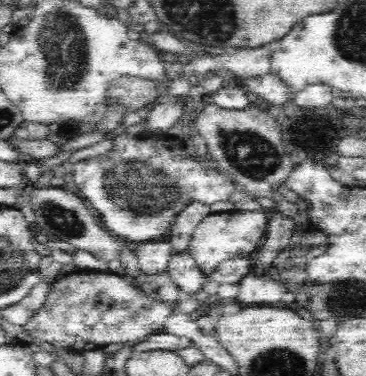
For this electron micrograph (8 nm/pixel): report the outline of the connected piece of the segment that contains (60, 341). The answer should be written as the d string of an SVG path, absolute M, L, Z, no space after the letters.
M71 274L49 284L45 302L21 326L37 342L41 340L73 354L85 354L113 342L135 346L149 336L157 336L163 332L163 324L175 310L177 302L179 300L155 298L141 286L135 286L131 280L117 274Z

